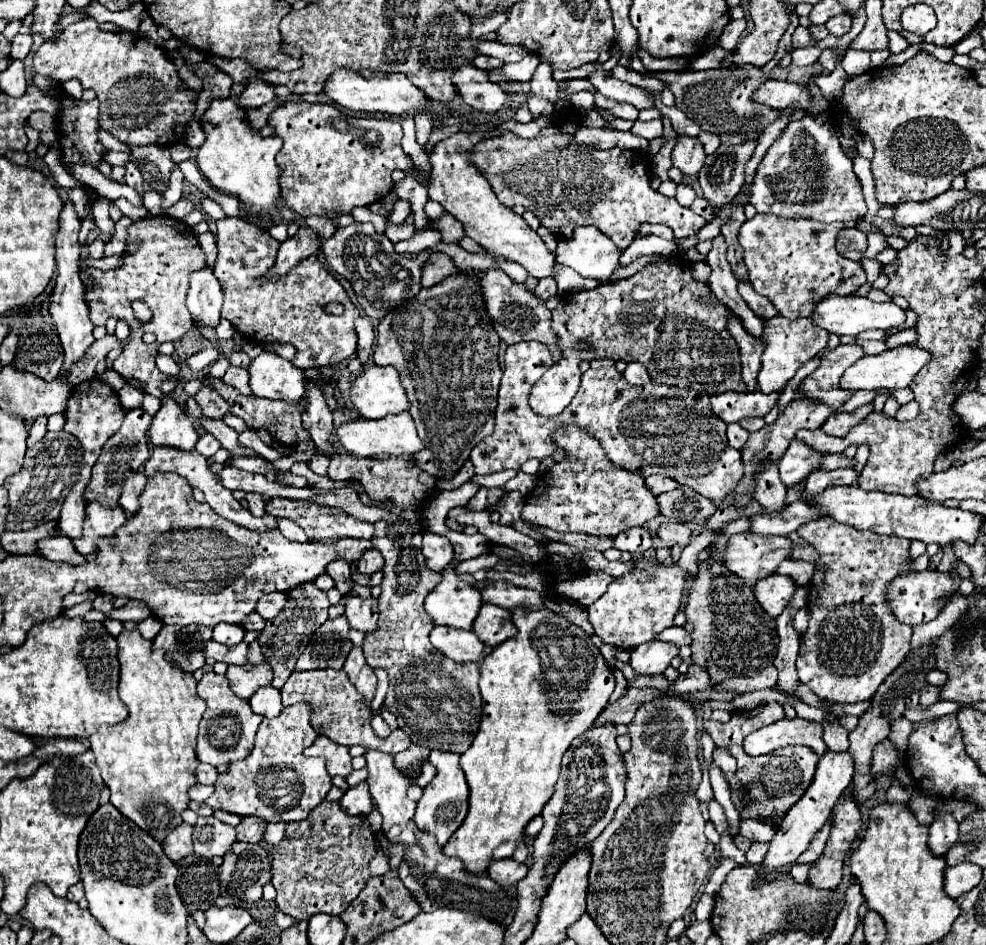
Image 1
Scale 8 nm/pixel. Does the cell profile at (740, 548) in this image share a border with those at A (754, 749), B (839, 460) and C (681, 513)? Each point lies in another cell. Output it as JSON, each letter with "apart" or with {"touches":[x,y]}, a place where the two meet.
{"A":"apart","B":"apart","C":"apart"}

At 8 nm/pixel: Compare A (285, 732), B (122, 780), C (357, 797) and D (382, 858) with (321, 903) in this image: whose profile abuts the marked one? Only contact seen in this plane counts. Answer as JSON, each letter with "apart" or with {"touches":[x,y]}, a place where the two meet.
{"A":{"touches":[307,815]},"B":"apart","C":{"touches":[349,813]},"D":{"touches":[370,861]}}

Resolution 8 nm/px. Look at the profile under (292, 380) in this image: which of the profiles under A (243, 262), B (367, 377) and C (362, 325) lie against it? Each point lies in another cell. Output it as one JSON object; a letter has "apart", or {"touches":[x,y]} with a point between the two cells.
{"A":{"touches":[295,365]},"B":"apart","C":"apart"}

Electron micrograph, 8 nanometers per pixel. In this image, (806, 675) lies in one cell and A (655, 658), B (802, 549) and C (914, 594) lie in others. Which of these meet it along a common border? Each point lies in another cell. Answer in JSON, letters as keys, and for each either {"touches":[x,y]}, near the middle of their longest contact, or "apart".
{"A":"apart","B":{"touches":[808,544]},"C":{"touches":[887,601]}}

